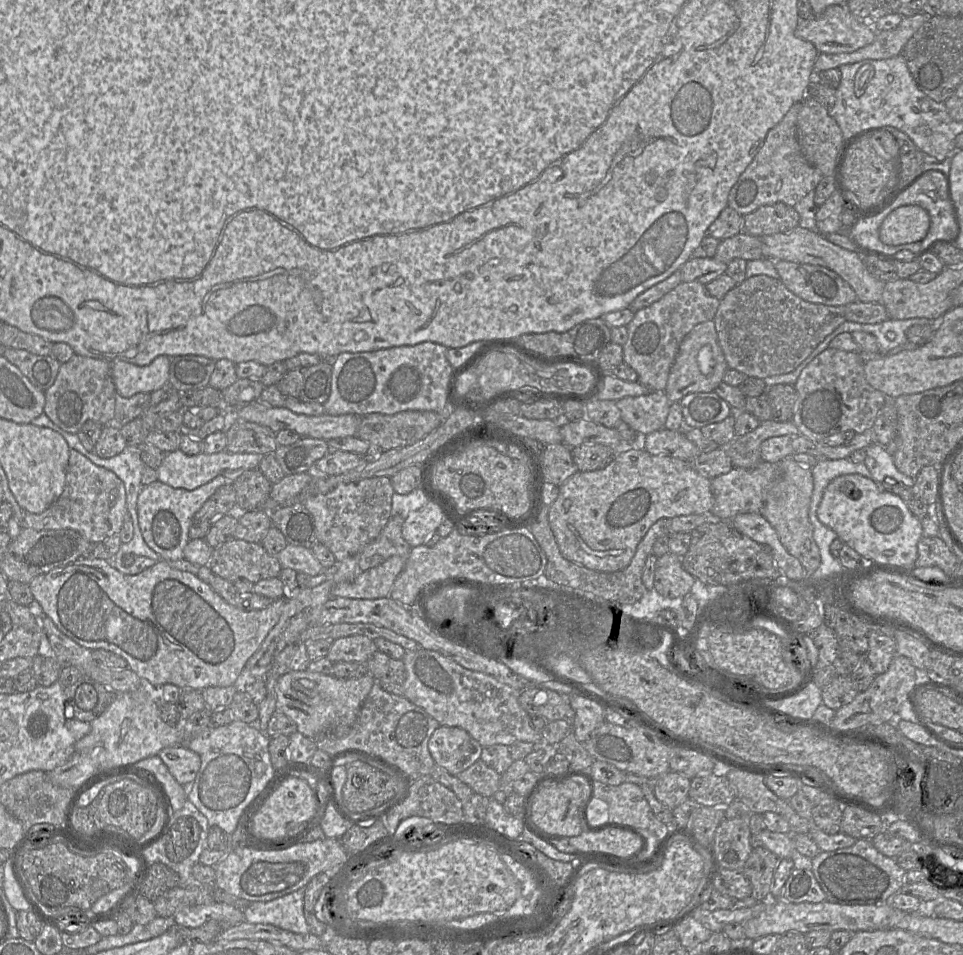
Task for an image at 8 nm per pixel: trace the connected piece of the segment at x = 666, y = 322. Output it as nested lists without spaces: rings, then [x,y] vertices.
[[[698,281],[681,282],[658,301],[634,313],[633,319],[626,326],[628,337],[623,345],[623,362],[637,372],[638,381],[649,391],[664,391],[682,340],[697,324],[714,320],[719,304],[720,300],[711,296],[704,284]]]

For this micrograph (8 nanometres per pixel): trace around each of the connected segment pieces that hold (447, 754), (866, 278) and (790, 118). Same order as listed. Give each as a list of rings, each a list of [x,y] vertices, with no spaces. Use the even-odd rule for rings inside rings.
[[[440,725],[428,748],[435,764],[457,776],[480,759],[483,747],[464,729]]]
[[[800,226],[789,232],[760,237],[763,259],[785,260],[795,263],[819,265],[837,273],[855,291],[860,302],[880,303],[885,282],[874,277],[867,269],[862,255],[828,241],[818,231],[811,231]]]
[[[795,103],[783,119],[767,133],[765,141],[737,182],[731,188],[728,206],[745,216],[761,206],[778,202],[795,206],[823,176],[804,157],[796,137],[796,122],[801,103]]]

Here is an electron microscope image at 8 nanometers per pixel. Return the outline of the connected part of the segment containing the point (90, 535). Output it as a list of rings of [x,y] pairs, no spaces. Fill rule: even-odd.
[[[69,450],[65,486],[60,497],[40,514],[24,513],[23,526],[35,530],[72,529],[90,543],[119,534],[127,515],[124,483],[115,473],[92,463],[77,450]]]

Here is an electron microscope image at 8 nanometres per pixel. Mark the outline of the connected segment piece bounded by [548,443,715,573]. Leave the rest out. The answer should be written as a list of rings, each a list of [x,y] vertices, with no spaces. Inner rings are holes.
[[[640,443],[629,444],[626,448],[616,451],[615,457],[606,467],[594,471],[582,472],[578,470],[559,485],[558,497],[548,507],[548,520],[559,550],[565,559],[591,570],[611,573],[622,570],[630,564],[639,542],[657,520],[661,518],[671,519],[676,516],[690,514],[709,515],[714,502],[715,498],[711,489],[711,479],[699,474],[694,468],[692,468],[690,461],[684,461],[667,455],[652,455],[647,452]]]

